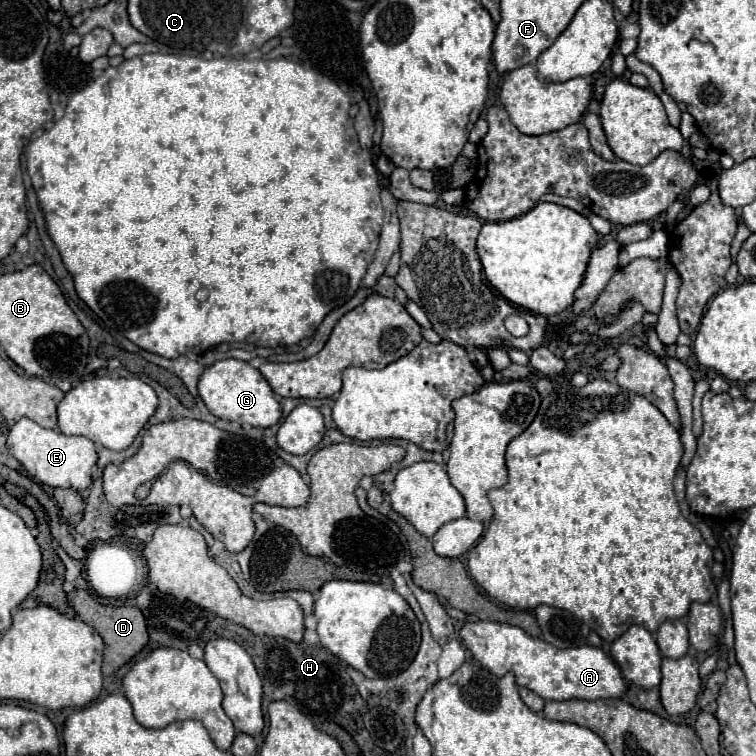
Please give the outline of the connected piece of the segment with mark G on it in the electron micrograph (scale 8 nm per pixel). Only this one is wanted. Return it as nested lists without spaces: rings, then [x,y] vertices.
[[[222,359],[208,367],[198,381],[198,395],[212,415],[226,421],[242,421],[252,427],[268,428],[276,425],[282,417],[280,403],[262,373],[240,359]]]

